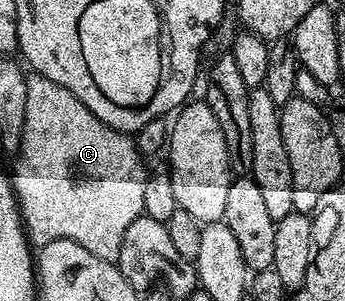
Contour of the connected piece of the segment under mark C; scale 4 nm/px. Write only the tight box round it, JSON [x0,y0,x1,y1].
[22,72,148,262]

